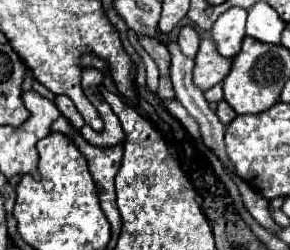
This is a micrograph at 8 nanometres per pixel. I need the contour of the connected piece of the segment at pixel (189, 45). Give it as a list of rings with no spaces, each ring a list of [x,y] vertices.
[[[184,25],[180,29],[180,35],[178,35],[178,47],[180,47],[180,51],[186,57],[194,59],[196,51],[198,51],[198,43],[200,43],[200,33],[192,25]]]

